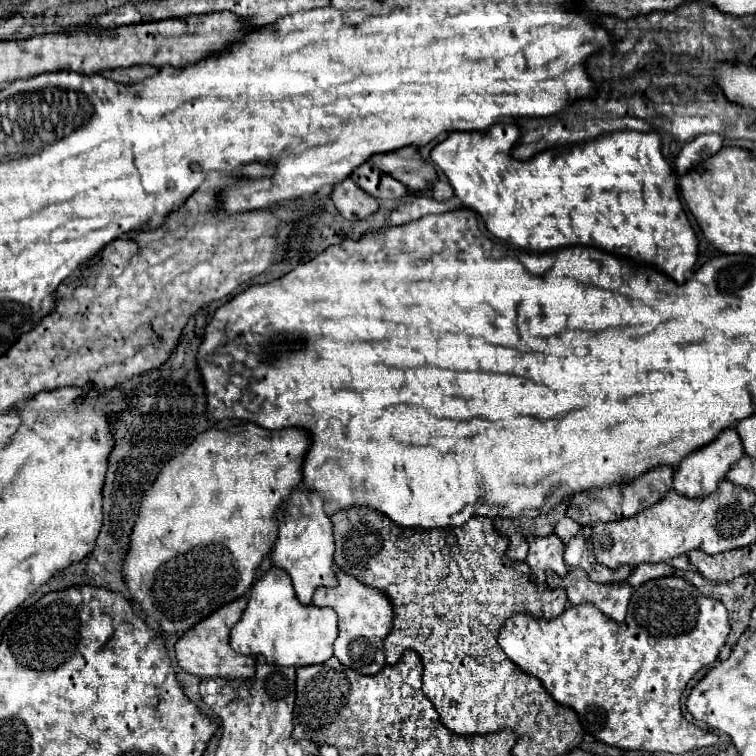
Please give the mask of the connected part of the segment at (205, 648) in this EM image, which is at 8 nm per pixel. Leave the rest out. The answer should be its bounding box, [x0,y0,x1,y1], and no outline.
[175,598,255,680]

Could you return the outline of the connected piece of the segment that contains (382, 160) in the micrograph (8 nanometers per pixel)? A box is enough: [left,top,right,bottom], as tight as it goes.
[371,146,439,192]

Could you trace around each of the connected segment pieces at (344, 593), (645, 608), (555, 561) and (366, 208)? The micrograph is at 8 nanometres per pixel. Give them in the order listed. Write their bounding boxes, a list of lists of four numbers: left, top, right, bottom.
[[313,572,393,674],[499,576,729,754],[527,534,567,576],[331,178,379,220]]

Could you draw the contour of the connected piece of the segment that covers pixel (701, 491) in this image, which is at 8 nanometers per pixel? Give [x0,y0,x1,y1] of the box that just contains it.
[673,428,743,498]

